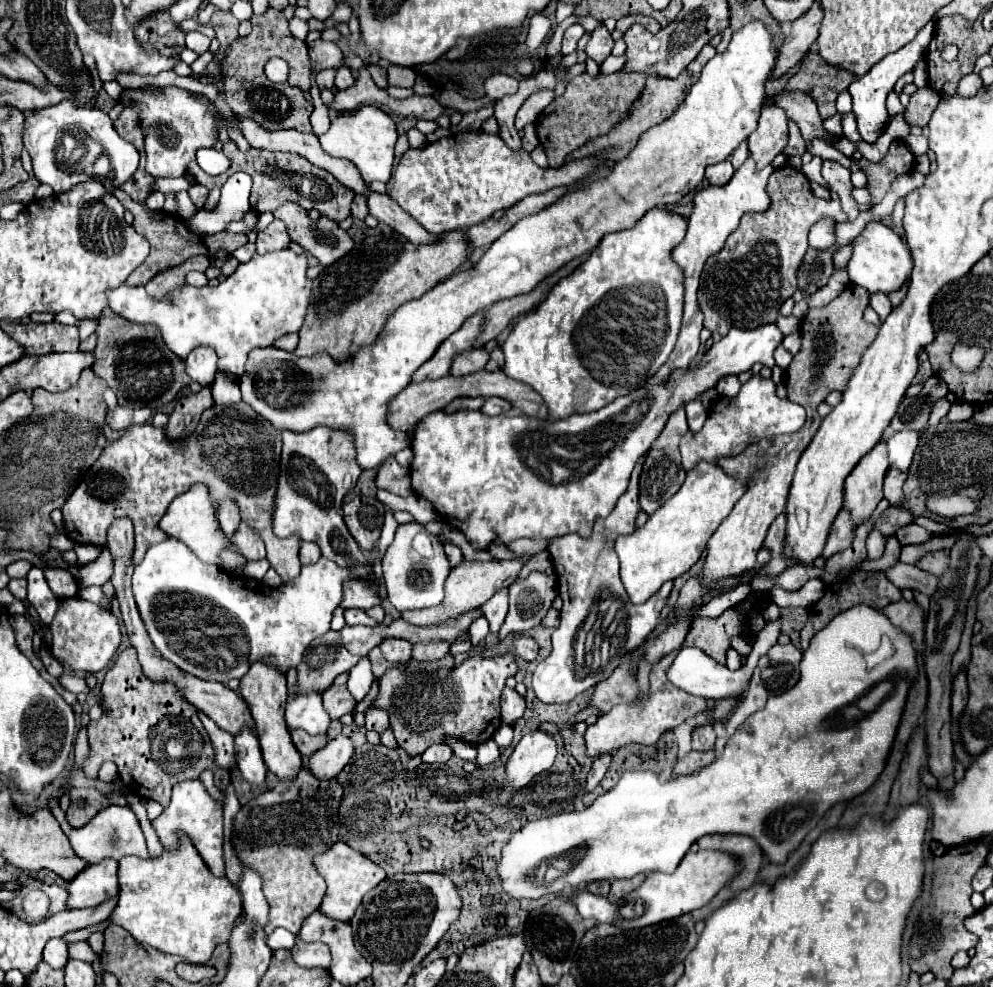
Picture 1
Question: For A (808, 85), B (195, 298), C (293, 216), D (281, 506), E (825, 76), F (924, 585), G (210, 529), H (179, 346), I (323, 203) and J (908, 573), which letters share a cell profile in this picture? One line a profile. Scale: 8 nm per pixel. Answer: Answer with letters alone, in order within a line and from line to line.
A E
B H
C
D
F J
G
I

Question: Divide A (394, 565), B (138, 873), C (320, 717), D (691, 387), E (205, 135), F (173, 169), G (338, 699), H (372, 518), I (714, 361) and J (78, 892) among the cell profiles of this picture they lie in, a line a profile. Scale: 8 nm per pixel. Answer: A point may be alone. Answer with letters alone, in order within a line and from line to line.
A
B
C
D I
E F
G
H
J

